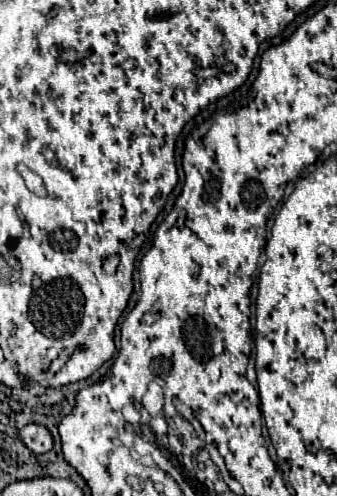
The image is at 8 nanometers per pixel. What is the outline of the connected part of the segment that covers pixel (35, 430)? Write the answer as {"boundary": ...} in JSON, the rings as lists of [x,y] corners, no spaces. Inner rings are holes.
{"boundary":[[[27,424],[19,430],[19,438],[23,440],[23,444],[35,452],[35,454],[45,454],[53,448],[53,438],[49,434],[49,430],[41,424]]]}

